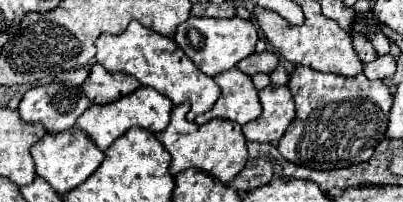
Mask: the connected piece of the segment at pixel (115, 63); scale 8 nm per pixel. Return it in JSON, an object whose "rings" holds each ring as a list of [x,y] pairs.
{"rings":[[[130,22],[128,28],[118,34],[102,34],[96,40],[96,62],[102,64],[110,72],[126,72],[134,78],[140,80],[142,86],[150,86],[170,98],[174,104],[190,102],[190,112],[188,120],[192,122],[198,114],[204,114],[210,110],[218,96],[220,96],[220,86],[214,82],[214,78],[206,76],[180,48],[174,44],[172,38],[164,38],[156,34],[152,28],[142,26],[140,22]]]}

